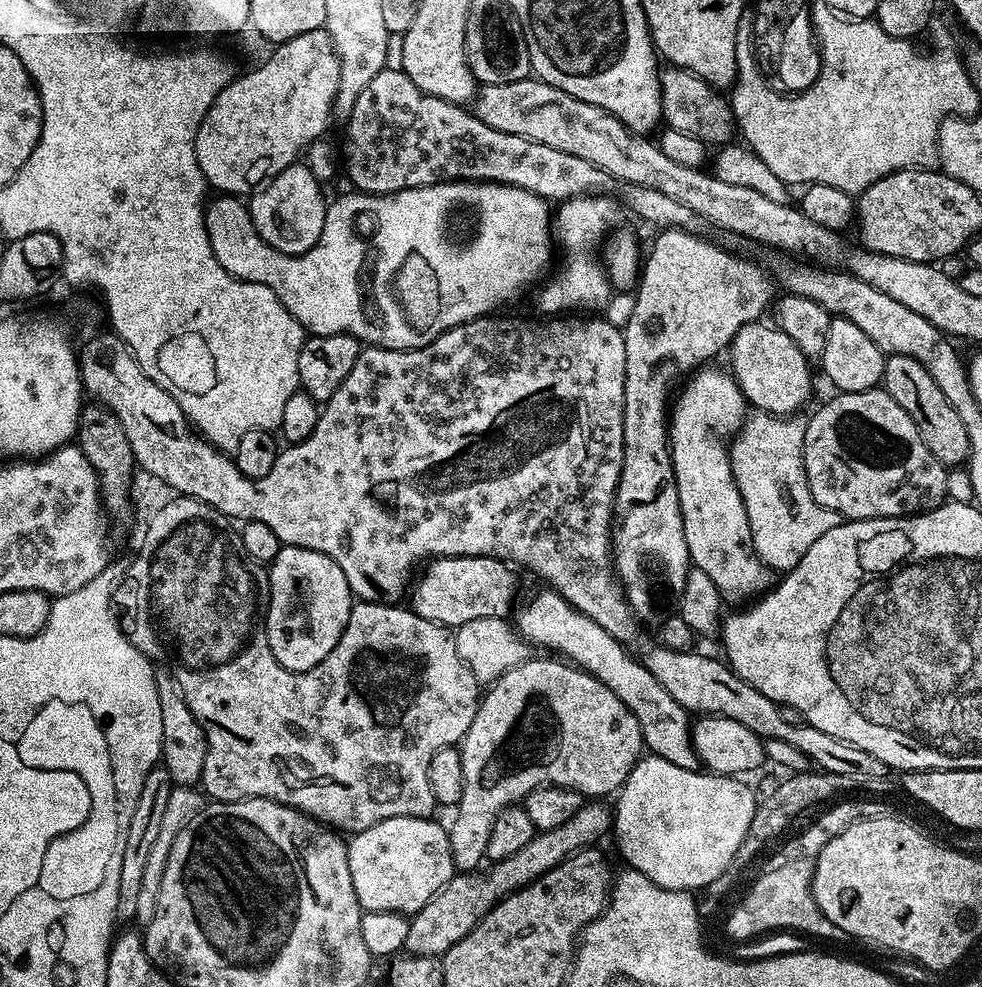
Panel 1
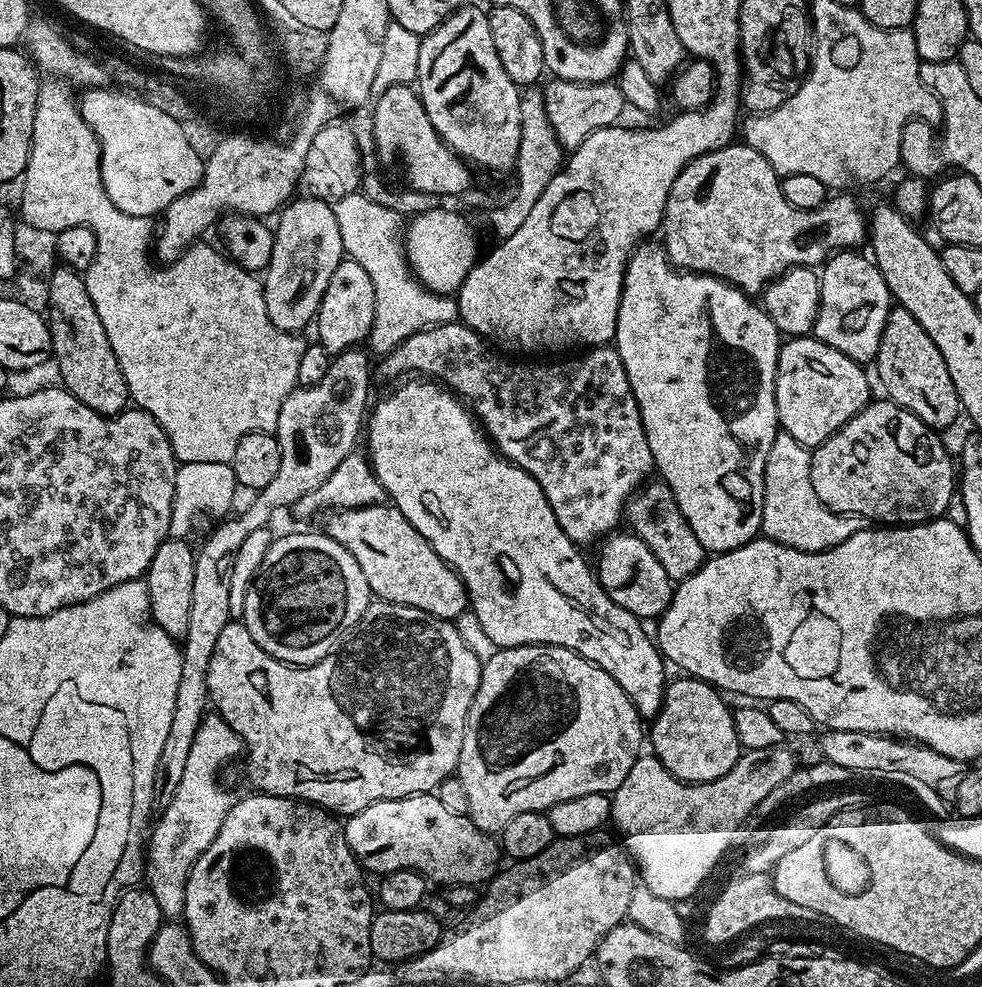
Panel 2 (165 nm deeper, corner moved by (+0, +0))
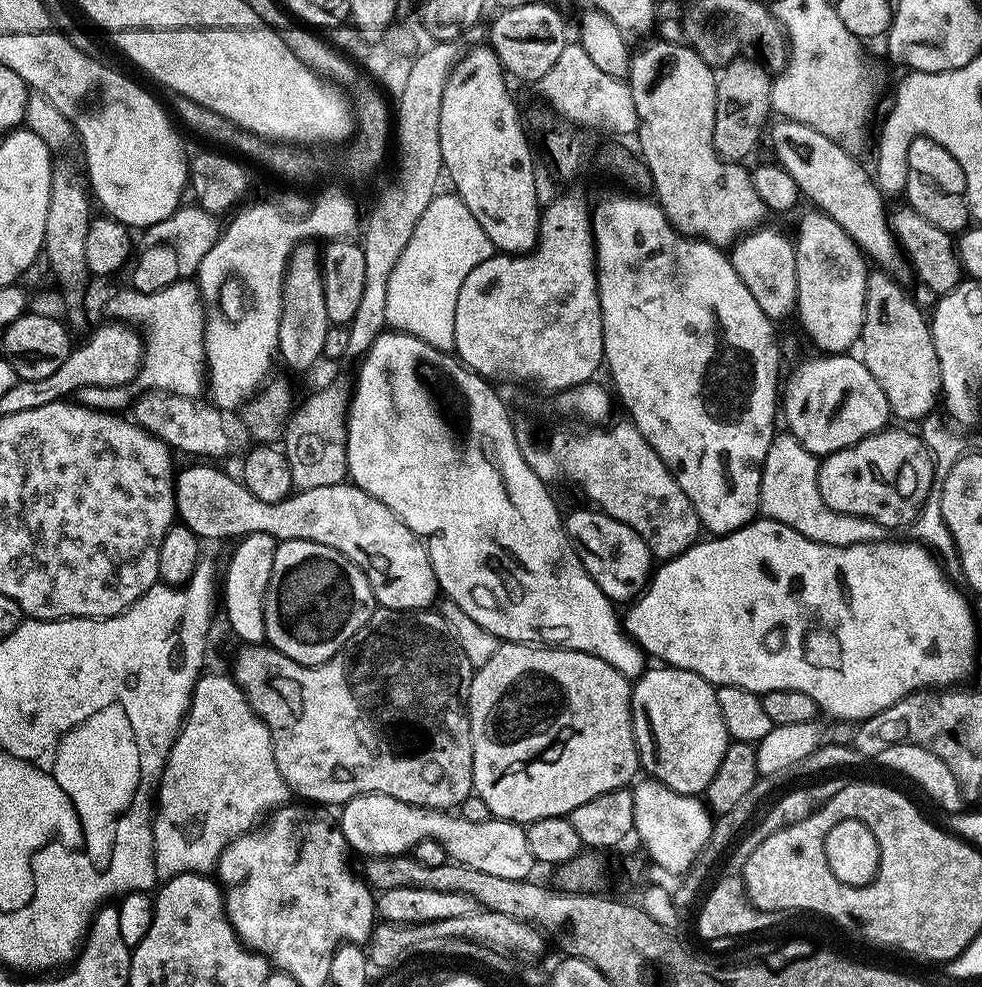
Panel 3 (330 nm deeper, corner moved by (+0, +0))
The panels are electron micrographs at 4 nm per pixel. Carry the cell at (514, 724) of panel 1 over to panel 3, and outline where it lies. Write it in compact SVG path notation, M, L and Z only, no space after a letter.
M504 642L500 648L489 658L485 664L479 665L475 669L472 677L472 684L469 686L466 693L466 703L468 706L468 721L470 722L470 730L472 731L472 765L476 767L472 773L472 785L475 795L478 794L483 804L493 812L501 820L513 820L516 823L529 824L536 820L541 820L544 817L563 816L567 817L569 812L573 812L578 806L582 806L582 802L589 799L591 795L601 796L604 793L624 790L629 787L637 779L636 771L640 768L640 752L636 749L636 732L632 729L632 688L629 677L624 676L618 670L614 670L614 666L610 666L602 658L591 656L585 652L572 652L569 648L557 648L555 646L533 646L528 642Z

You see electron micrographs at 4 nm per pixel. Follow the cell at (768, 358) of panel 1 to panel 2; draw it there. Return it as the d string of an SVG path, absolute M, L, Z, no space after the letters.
M815 335L793 336L785 339L780 346L776 367L776 418L779 427L790 434L805 448L814 450L826 438L830 438L854 414L861 412L870 403L868 376L861 365L816 339Z

